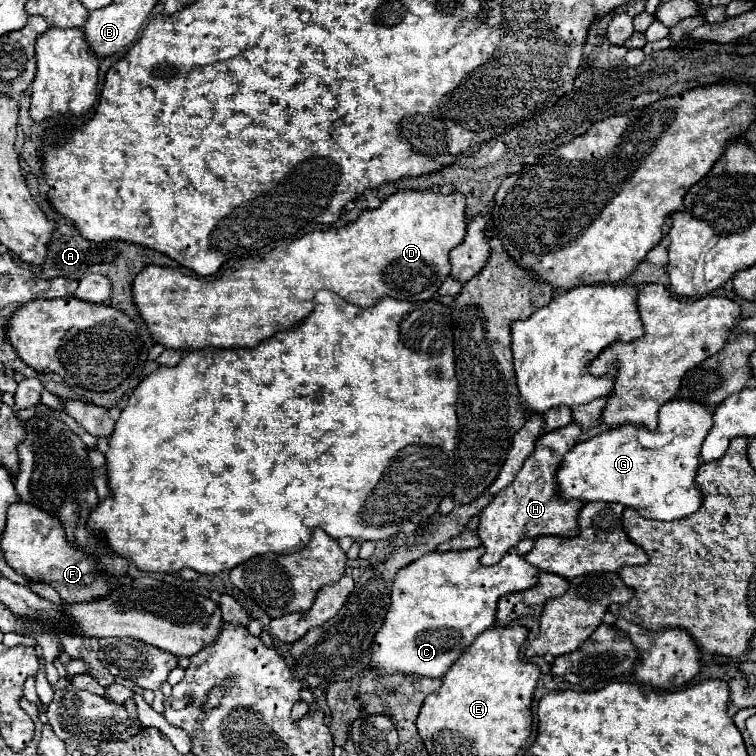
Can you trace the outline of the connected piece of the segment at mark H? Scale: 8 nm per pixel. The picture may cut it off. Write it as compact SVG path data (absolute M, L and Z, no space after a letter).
M577 423L541 435L535 443L535 451L525 459L515 481L507 485L503 491L499 491L495 499L479 513L481 521L477 535L485 547L485 553L481 557L483 565L499 563L501 557L521 539L527 537L535 539L541 535L571 537L579 533L577 515L579 509L583 507L583 501L563 501L557 493L557 481L555 481L555 473L563 461L563 455L575 447L579 435L581 427Z

